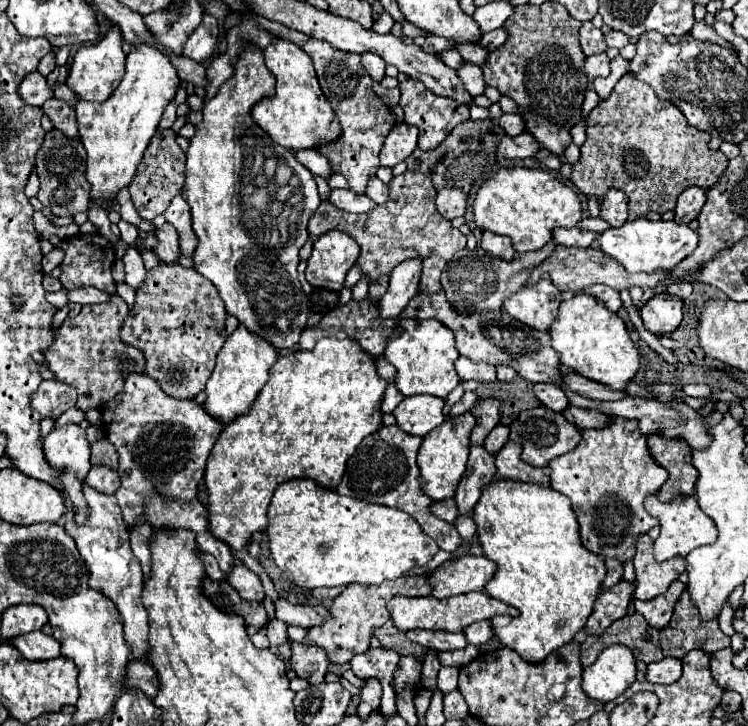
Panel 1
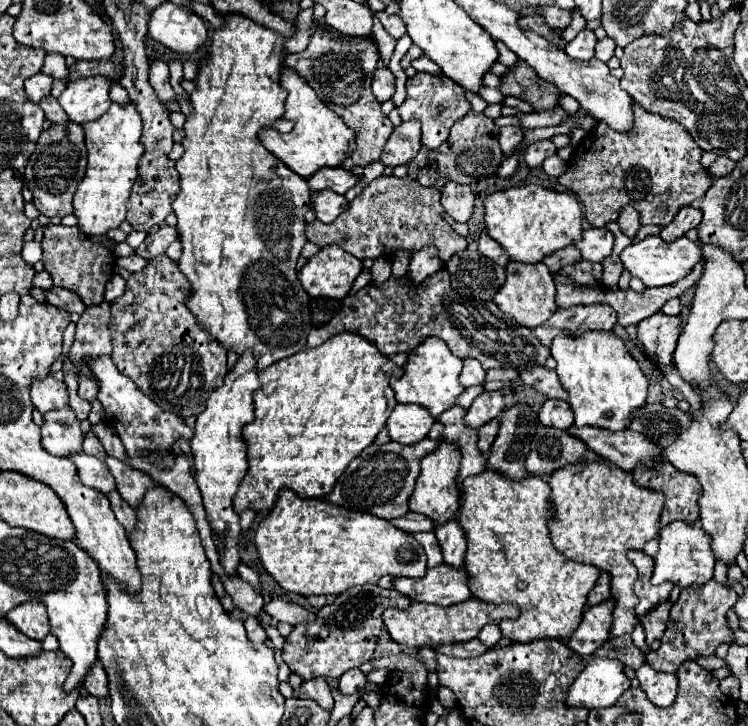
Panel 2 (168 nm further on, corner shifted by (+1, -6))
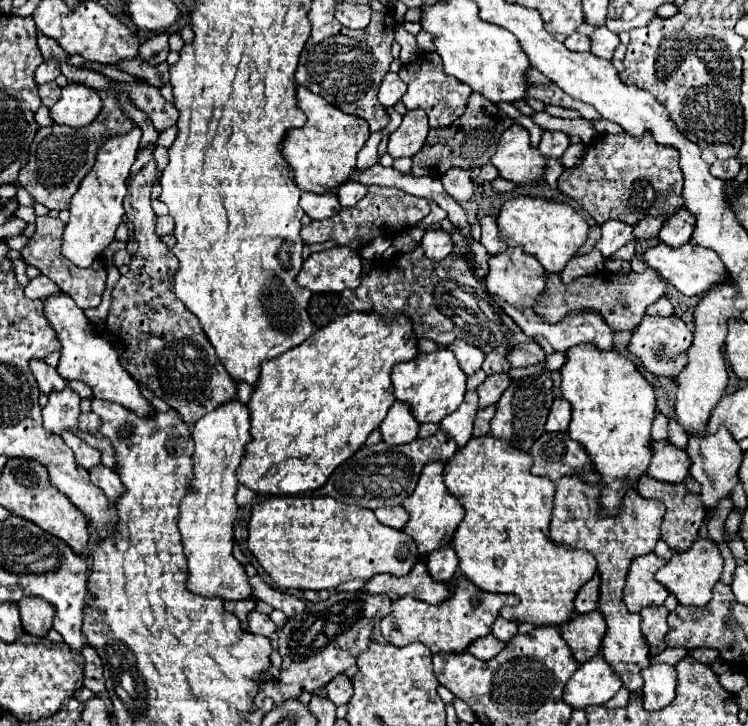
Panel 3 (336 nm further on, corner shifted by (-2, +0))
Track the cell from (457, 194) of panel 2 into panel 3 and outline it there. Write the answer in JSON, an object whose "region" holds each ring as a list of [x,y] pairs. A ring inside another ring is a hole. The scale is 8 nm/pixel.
{"region":[[[450,168],[442,178],[444,190],[456,200],[456,202],[466,202],[474,196],[474,182],[468,170],[460,168]]]}

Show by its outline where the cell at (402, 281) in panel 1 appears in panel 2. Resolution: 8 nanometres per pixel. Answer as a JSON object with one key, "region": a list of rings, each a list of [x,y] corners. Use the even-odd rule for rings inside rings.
{"region":[[[425,246],[425,248],[421,248],[419,252],[413,254],[407,276],[409,276],[413,282],[419,284],[419,280],[425,280],[427,276],[435,274],[435,272],[441,270],[441,268],[443,268],[443,262],[441,262],[441,258],[437,256],[437,248]]]}

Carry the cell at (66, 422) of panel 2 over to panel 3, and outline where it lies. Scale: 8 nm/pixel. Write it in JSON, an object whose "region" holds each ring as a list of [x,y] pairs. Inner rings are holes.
{"region":[[[68,386],[62,392],[52,392],[48,396],[48,404],[42,408],[44,430],[52,434],[76,430],[78,416],[80,416],[80,398]]]}

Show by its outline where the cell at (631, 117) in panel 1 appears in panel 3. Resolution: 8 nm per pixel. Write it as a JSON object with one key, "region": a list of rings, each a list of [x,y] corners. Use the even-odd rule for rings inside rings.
{"region":[[[602,134],[586,146],[580,166],[566,168],[558,178],[558,188],[574,198],[598,224],[604,224],[610,218],[616,218],[626,224],[636,224],[644,216],[672,216],[682,206],[682,170],[678,166],[678,152],[672,146],[660,146],[654,142],[652,134],[640,138],[630,138],[628,134]]]}

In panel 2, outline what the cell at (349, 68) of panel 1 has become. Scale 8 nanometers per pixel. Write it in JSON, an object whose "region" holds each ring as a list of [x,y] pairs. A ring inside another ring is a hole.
{"region":[[[315,30],[311,36],[309,46],[299,54],[289,54],[285,60],[285,66],[293,68],[319,96],[319,100],[333,112],[337,112],[347,126],[351,126],[357,134],[357,148],[349,156],[349,160],[343,164],[345,170],[353,170],[353,166],[367,166],[375,160],[379,160],[383,146],[387,138],[393,132],[393,124],[389,118],[381,112],[381,104],[371,94],[371,80],[373,72],[379,66],[379,50],[377,44],[371,46],[367,40],[367,48],[357,50],[359,46],[349,46],[345,40],[329,36],[325,30]]]}

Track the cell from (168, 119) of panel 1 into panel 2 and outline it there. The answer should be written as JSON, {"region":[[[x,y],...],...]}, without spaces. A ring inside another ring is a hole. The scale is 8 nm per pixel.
{"region":[[[153,58],[149,64],[149,82],[161,100],[173,100],[175,90],[169,84],[169,66],[161,58]]]}

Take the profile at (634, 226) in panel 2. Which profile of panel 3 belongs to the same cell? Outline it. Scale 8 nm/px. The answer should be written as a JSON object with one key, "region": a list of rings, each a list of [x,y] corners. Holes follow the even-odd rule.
{"region":[[[648,216],[648,218],[642,218],[636,226],[634,226],[634,236],[636,238],[652,238],[652,236],[656,236],[658,232],[660,232],[660,228],[662,228],[662,222],[664,222],[666,218],[654,218],[654,216]]]}

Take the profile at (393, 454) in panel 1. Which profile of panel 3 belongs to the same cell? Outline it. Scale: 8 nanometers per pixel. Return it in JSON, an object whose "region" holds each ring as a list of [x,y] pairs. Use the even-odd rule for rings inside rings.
{"region":[[[438,430],[430,438],[416,438],[402,446],[388,446],[386,442],[362,446],[352,458],[348,458],[334,470],[332,478],[320,490],[316,490],[316,496],[330,496],[344,504],[356,504],[370,510],[376,510],[380,506],[398,506],[404,502],[406,496],[414,492],[420,470],[424,468],[426,462],[430,460],[446,462],[456,454],[456,450],[458,450],[456,442],[442,430]]]}

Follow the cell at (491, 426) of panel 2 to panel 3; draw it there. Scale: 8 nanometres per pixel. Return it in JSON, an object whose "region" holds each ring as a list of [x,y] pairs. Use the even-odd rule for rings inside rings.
{"region":[[[488,406],[484,410],[478,410],[476,422],[474,422],[474,436],[486,436],[490,434],[490,420],[496,412],[496,406]]]}

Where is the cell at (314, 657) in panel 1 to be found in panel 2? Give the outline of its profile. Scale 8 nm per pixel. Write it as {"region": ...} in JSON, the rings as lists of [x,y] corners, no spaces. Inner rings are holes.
{"region":[[[321,678],[309,680],[309,682],[301,684],[299,698],[315,700],[315,702],[317,702],[321,708],[325,708],[325,710],[331,710],[331,708],[333,708],[333,696],[331,696],[331,690],[329,690],[327,682],[321,680]]]}

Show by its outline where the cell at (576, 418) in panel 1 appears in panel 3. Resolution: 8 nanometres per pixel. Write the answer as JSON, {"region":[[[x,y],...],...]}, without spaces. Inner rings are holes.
{"region":[[[652,440],[652,462],[648,476],[664,482],[682,482],[688,476],[688,454],[668,440]]]}

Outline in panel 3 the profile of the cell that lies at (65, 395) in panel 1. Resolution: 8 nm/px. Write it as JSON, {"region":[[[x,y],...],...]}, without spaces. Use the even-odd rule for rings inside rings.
{"region":[[[30,360],[30,370],[40,386],[40,392],[50,394],[52,390],[64,390],[66,380],[60,378],[56,368],[50,368],[44,360]]]}

